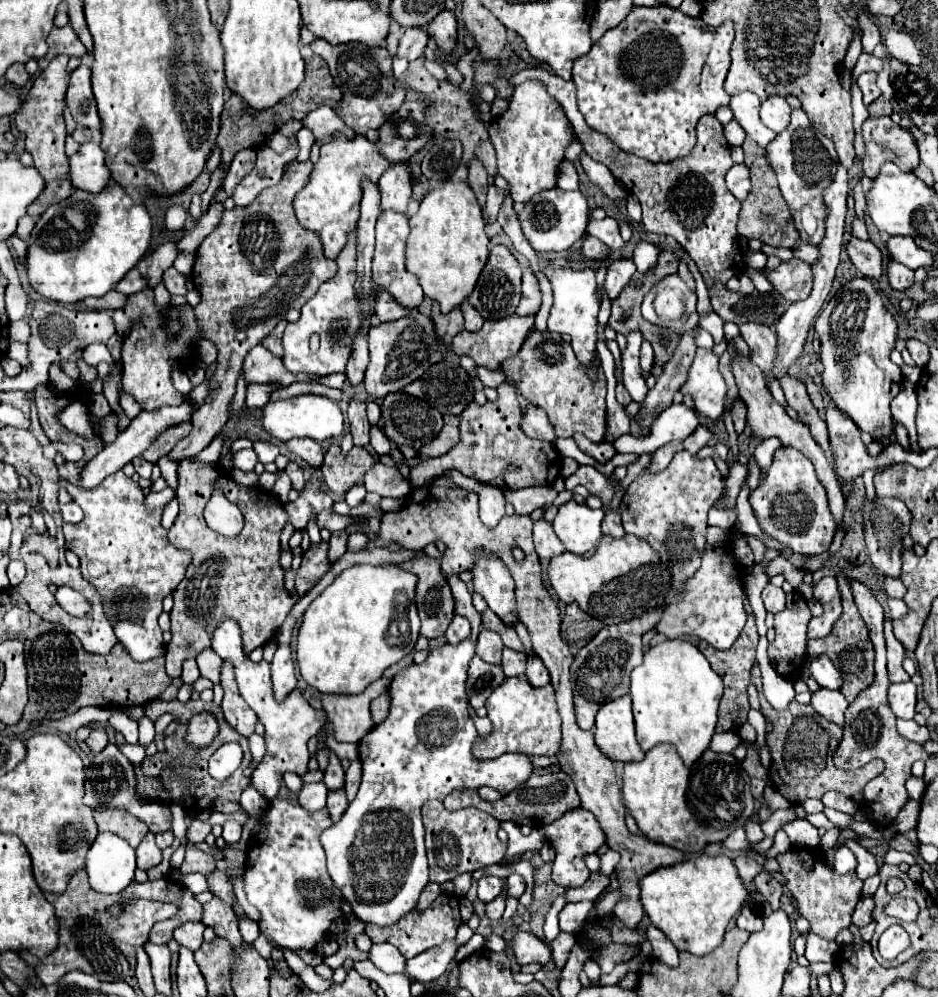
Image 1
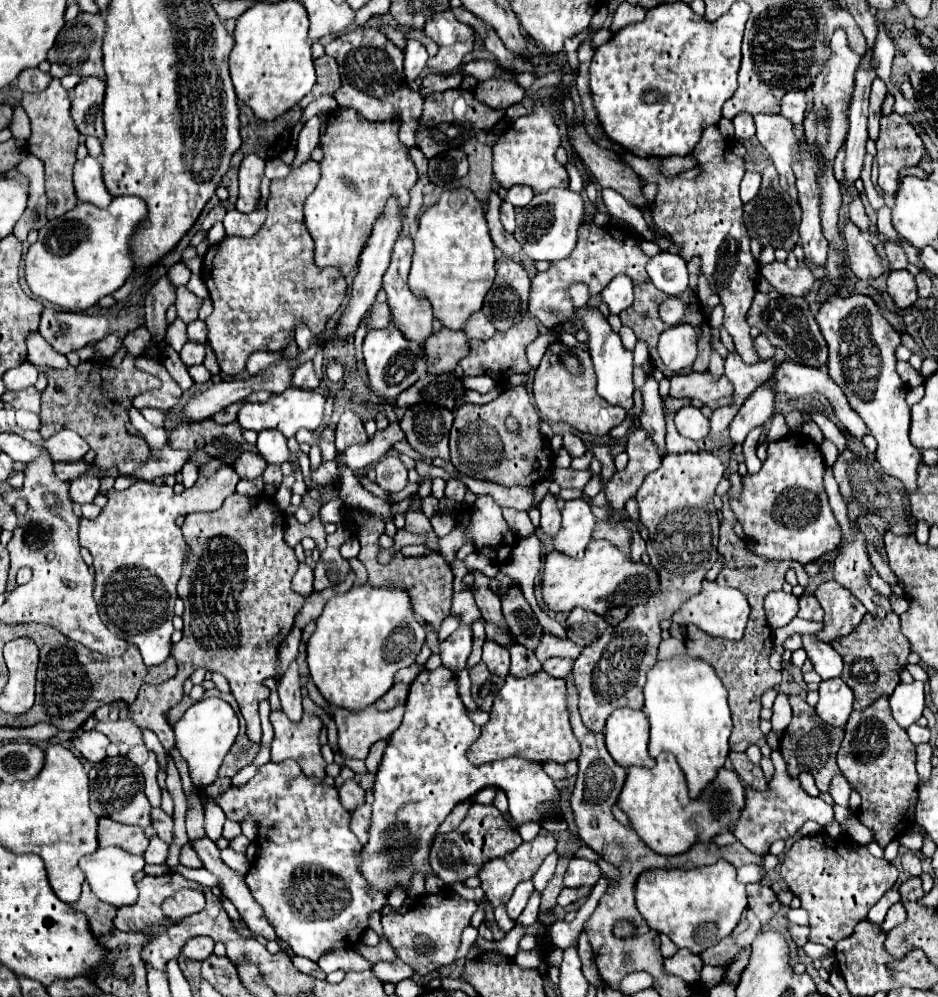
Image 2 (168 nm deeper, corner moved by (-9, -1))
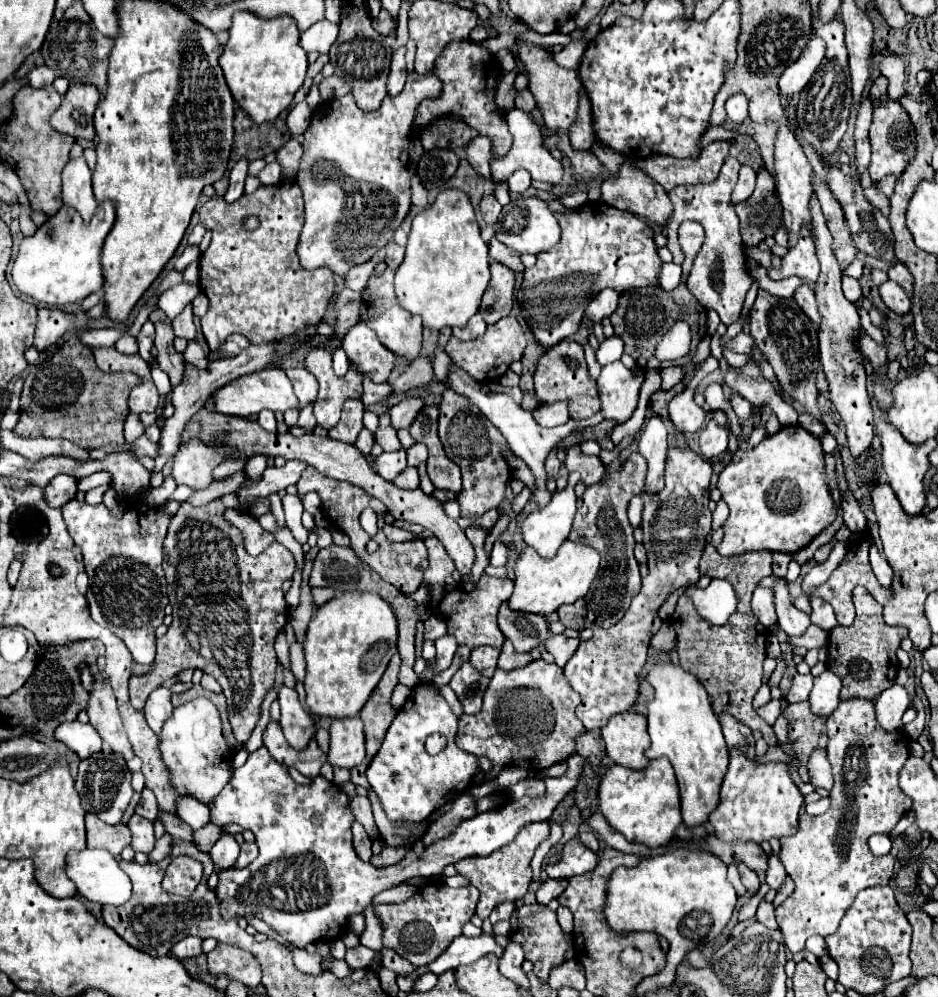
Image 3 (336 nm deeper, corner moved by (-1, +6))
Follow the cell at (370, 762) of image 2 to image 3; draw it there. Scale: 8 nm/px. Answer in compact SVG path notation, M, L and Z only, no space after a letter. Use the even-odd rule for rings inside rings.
M396 653L392 661L388 663L388 669L380 683L376 685L374 693L366 701L366 705L360 711L360 719L364 721L364 735L366 735L366 759L370 761L384 741L386 732L396 715L398 709L392 707L392 691L398 683L398 671L400 671L400 655Z

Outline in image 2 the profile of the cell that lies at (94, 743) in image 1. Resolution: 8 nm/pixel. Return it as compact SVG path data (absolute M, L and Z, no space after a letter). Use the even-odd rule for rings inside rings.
M96 730L84 732L82 736L78 736L76 740L72 740L72 744L80 750L80 754L88 760L88 762L102 762L106 758L106 748L110 744L110 740Z

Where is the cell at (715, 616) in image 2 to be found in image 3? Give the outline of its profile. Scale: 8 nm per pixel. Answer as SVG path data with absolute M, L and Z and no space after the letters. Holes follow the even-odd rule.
M712 579L706 589L692 587L686 591L686 595L694 601L698 613L714 625L724 625L728 617L736 611L734 589L724 579Z

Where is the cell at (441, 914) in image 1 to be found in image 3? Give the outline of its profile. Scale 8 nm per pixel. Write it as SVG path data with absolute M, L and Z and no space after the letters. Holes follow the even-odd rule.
M432 883L428 887L420 887L404 903L376 905L374 913L382 923L382 943L416 967L430 965L458 935L462 935L462 927L474 915L476 901L478 893L472 885L452 889L446 883Z

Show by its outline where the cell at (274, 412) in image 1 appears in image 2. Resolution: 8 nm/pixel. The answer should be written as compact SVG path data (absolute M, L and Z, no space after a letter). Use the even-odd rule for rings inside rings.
M288 388L282 394L272 396L266 404L244 404L238 412L238 424L244 430L256 430L256 432L278 428L286 438L292 438L300 428L318 430L318 426L324 422L324 404L326 404L326 396L322 396L316 390Z

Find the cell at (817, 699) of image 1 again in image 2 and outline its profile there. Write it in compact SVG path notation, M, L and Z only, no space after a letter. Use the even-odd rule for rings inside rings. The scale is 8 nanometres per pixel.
M832 678L820 682L820 700L816 704L816 712L830 726L846 726L852 712L852 700L852 690L840 678Z

